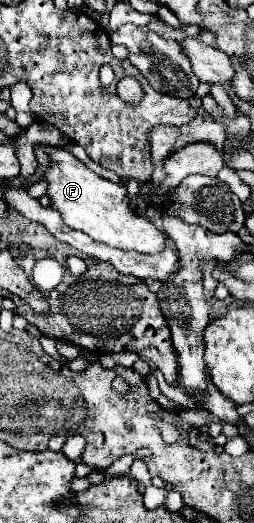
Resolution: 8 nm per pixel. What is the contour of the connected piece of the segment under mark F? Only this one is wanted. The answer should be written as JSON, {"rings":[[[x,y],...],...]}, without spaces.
{"rings":[[[34,144],[34,148],[42,148],[50,160],[50,166],[40,176],[40,180],[48,184],[46,196],[50,198],[50,208],[60,212],[66,226],[80,230],[98,242],[122,250],[138,250],[144,254],[164,250],[166,244],[164,232],[160,232],[150,220],[136,216],[136,212],[128,208],[128,196],[122,184],[110,182],[94,174],[66,148],[56,148],[48,144]]]}

